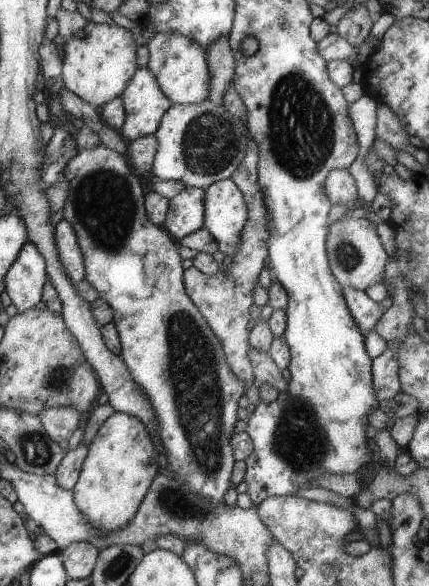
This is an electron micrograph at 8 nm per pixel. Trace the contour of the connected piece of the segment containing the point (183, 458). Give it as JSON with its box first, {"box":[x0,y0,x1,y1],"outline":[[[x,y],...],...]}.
{"box":[63,143,246,502],"outline":[[[100,143],[98,146],[91,148],[90,150],[79,150],[79,153],[72,157],[67,164],[67,167],[64,171],[64,179],[67,179],[69,182],[69,189],[67,194],[67,199],[64,203],[63,213],[64,218],[71,222],[73,229],[75,230],[79,247],[81,248],[83,257],[84,257],[84,264],[85,264],[85,271],[86,271],[86,280],[91,283],[93,287],[99,292],[100,298],[104,299],[105,303],[111,306],[111,309],[114,313],[114,318],[112,322],[116,325],[122,346],[121,346],[121,353],[120,357],[122,360],[127,364],[128,370],[130,371],[131,377],[138,383],[138,387],[140,390],[144,391],[144,394],[148,397],[150,404],[152,405],[152,410],[155,412],[156,415],[156,422],[158,423],[159,428],[159,435],[164,445],[165,454],[167,456],[169,462],[169,469],[179,477],[179,481],[183,482],[184,485],[187,485],[189,489],[194,491],[194,494],[201,494],[204,498],[211,498],[216,502],[225,502],[224,495],[229,490],[229,487],[232,485],[231,481],[231,473],[233,471],[233,464],[235,463],[235,457],[233,456],[233,447],[231,446],[231,436],[234,434],[233,428],[235,427],[235,422],[237,419],[237,410],[239,409],[238,401],[240,397],[246,393],[245,384],[235,375],[232,373],[231,368],[228,366],[226,355],[224,354],[220,339],[215,335],[215,332],[211,329],[211,326],[207,323],[207,320],[201,315],[199,308],[191,301],[191,298],[187,295],[184,286],[184,270],[181,266],[181,257],[179,256],[179,245],[176,241],[172,239],[172,236],[168,233],[168,231],[164,227],[157,227],[154,223],[151,223],[151,220],[148,218],[145,206],[144,206],[144,197],[146,196],[145,191],[143,191],[143,187],[141,187],[141,177],[132,171],[130,165],[128,164],[128,158],[125,155],[121,155],[117,150],[113,151],[111,148],[106,146],[103,143]]]}

